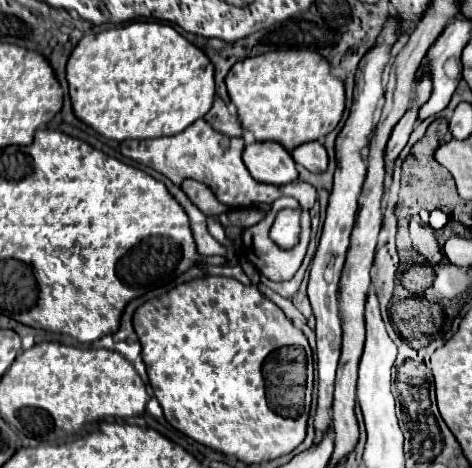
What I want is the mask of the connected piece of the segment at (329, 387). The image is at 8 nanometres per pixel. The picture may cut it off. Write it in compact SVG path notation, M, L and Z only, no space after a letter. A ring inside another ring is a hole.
M391 19L387 23L387 37L381 47L373 47L359 63L357 75L355 75L355 95L353 95L353 107L351 115L341 129L337 137L337 171L335 171L335 185L333 193L329 197L327 207L327 219L323 225L323 235L317 247L317 253L311 261L311 277L309 277L309 301L313 307L313 315L317 319L315 333L317 333L317 371L319 371L319 409L315 415L315 441L321 439L321 433L331 423L331 397L333 397L333 383L335 383L335 369L341 353L341 321L339 321L339 309L337 309L337 297L335 289L341 277L341 269L345 263L345 253L349 249L349 237L355 223L357 213L357 195L361 193L363 177L367 175L367 165L363 161L363 147L367 145L369 135L373 133L373 119L375 111L383 99L385 87L383 87L383 71L387 63L391 61L391 47L399 33L399 23Z

